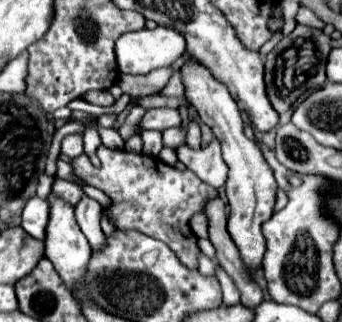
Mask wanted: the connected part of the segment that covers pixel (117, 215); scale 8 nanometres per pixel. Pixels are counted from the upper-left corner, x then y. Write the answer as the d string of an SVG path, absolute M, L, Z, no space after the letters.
M98 146L96 156L100 166L94 166L86 154L74 158L70 164L74 174L84 184L102 190L110 198L110 204L104 208L104 216L118 230L138 230L146 236L166 242L186 268L196 270L200 248L198 238L190 228L190 220L194 214L204 212L210 200L218 198L218 190L198 180L192 170L178 170L174 166L164 164L162 174L160 160L150 154L136 154L124 148L112 150L106 146Z

